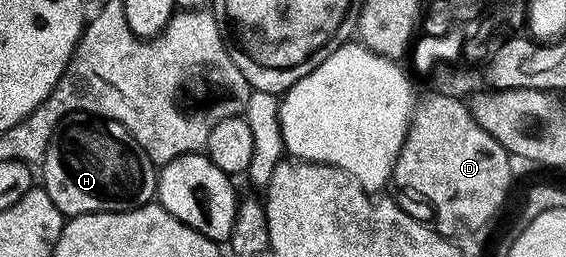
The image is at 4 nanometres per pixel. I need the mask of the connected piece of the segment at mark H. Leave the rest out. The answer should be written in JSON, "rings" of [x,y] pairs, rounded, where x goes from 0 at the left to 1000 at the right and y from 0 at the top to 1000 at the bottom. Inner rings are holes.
{"rings":[[[120,444],[106,471],[85,572],[74,634],[78,743],[95,778],[95,794],[115,840],[138,833],[207,833],[217,817],[240,817],[260,802],[276,770],[277,634],[230,529],[230,514],[200,459],[178,459],[173,444]]]}

